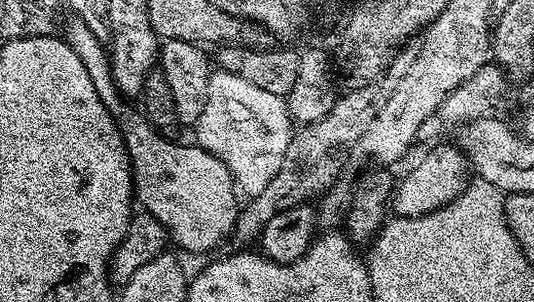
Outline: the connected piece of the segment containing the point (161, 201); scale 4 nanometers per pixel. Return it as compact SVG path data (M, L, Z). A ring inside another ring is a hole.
M77 18L70 19L62 28L63 39L82 58L98 98L116 121L124 147L128 149L128 161L132 164L132 186L134 200L143 211L150 213L169 234L171 243L188 252L208 252L216 248L236 230L236 218L241 205L236 204L238 189L230 170L214 154L195 143L180 144L168 140L154 126L135 103L129 102L118 90L112 73L112 61L106 44L94 36L86 23Z

